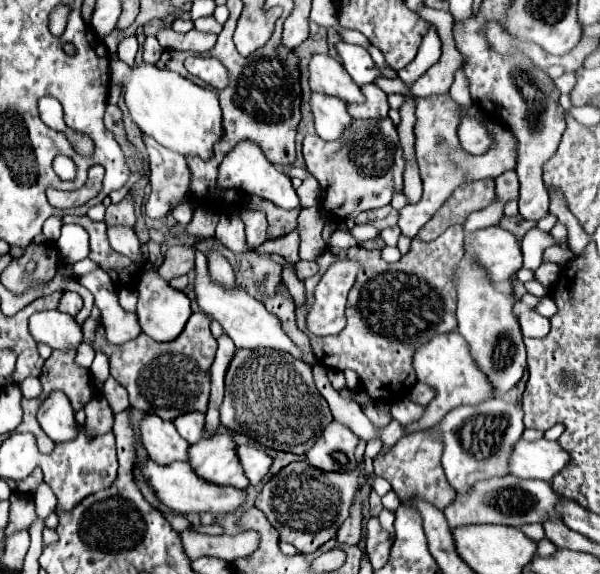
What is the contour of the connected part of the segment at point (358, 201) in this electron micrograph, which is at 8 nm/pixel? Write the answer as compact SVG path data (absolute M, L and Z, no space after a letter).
M391 119L351 123L339 141L321 141L315 135L303 139L303 159L321 185L321 205L337 219L355 219L359 213L389 205L391 197L403 189L403 149Z

